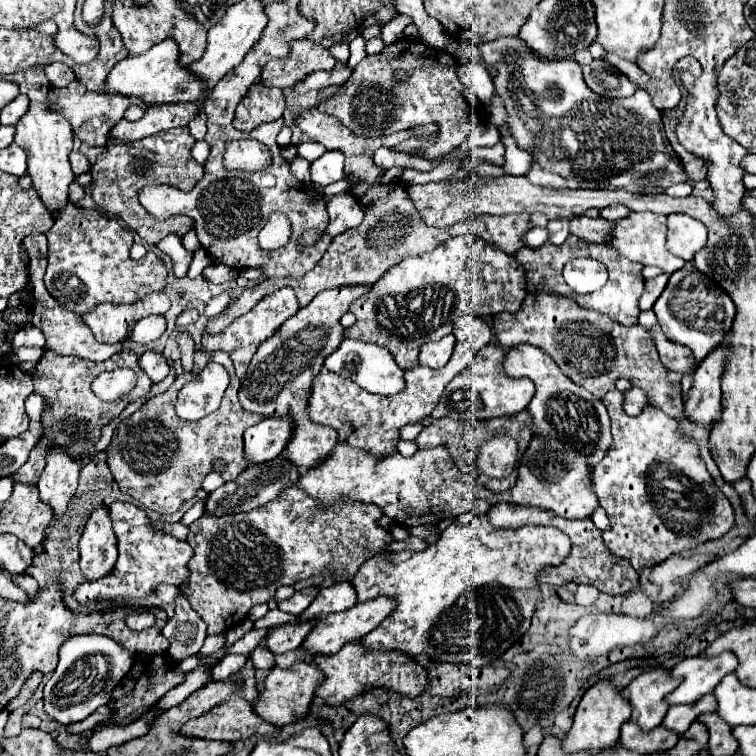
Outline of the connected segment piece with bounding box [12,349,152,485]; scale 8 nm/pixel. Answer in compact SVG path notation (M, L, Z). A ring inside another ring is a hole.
M124 349L124 351L116 353L114 357L102 361L102 363L86 361L86 359L72 357L72 355L62 357L62 355L56 355L52 351L44 351L42 359L36 365L36 371L32 373L32 379L34 379L34 393L44 397L44 413L42 413L42 419L40 419L44 433L42 433L40 441L36 443L36 447L30 451L30 459L12 475L14 483L24 483L24 485L36 485L38 483L38 475L42 475L44 465L46 465L48 449L62 449L72 459L82 461L90 453L90 449L100 441L102 427L106 427L112 419L116 419L126 409L126 405L130 401L134 401L136 397L146 397L150 387L152 387L152 381L138 367L138 357L132 349ZM116 367L134 369L136 375L138 375L138 381L136 381L136 387L130 391L128 397L124 397L116 403L104 403L90 391L90 383L102 371L116 369Z

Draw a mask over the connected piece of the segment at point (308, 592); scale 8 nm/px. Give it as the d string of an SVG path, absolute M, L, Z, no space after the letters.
M310 586L296 591L292 597L278 602L277 606L284 612L300 615L300 613L309 607L310 603L316 598L319 591L319 586Z

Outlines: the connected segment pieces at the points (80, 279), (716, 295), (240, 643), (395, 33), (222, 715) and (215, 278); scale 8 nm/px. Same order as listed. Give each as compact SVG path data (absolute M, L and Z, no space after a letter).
M68 203L68 209L62 209L62 213L56 215L56 223L46 233L46 237L46 289L64 309L80 317L100 303L134 303L136 299L142 299L144 295L162 291L166 287L166 263L154 251L148 251L146 257L138 261L132 259L132 231L98 211L74 207Z
M678 269L678 273L670 275L664 293L654 303L654 313L666 337L670 341L690 347L698 361L702 361L724 341L724 337L732 329L736 307L730 295L722 287L714 285L698 269Z
M258 629L258 631L248 631L242 639L238 639L226 653L242 653L242 655L250 655L256 647L260 647L266 637L268 637L270 629Z
M398 15L398 19L394 19L392 23L388 23L388 25L382 29L382 33L380 33L380 39L384 41L384 45L390 45L390 43L398 41L398 39L402 37L402 31L404 31L404 27L406 27L408 23L412 23L412 19L406 17L406 15Z
M236 693L232 699L216 705L212 713L206 713L202 719L188 721L182 727L182 735L202 737L202 739L220 739L220 741L240 741L252 735L274 735L278 727L266 723L254 713L254 709Z
M211 263L202 271L202 275L204 275L204 279L208 279L210 283L226 283L227 281L236 280L238 277L238 271L231 269L230 267L224 265L223 263Z

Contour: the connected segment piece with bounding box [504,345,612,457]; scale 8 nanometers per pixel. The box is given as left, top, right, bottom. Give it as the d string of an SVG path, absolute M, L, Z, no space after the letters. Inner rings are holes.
M518 345L506 353L504 369L508 375L528 377L536 385L534 399L528 405L534 437L552 435L554 439L568 443L574 451L584 453L586 457L590 457L596 449L602 449L602 451L610 449L612 445L610 417L606 413L604 403L596 399L592 393L588 393L586 389L574 385L568 377L564 377L548 353L532 345Z

